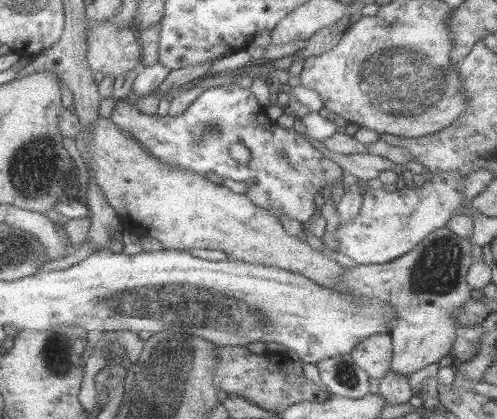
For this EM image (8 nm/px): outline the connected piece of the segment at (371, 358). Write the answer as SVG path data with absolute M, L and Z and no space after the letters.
M384 332L366 337L349 352L349 355L369 378L382 378L391 365L391 336Z

